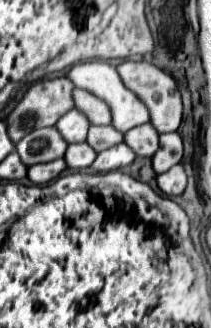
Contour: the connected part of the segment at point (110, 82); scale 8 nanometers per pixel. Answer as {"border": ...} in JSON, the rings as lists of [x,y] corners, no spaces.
{"border":[[[91,60],[91,62],[81,62],[81,64],[75,64],[71,66],[71,70],[65,74],[67,80],[71,80],[75,84],[75,88],[83,88],[87,90],[89,94],[95,94],[99,100],[107,102],[109,110],[111,110],[111,126],[119,132],[127,132],[131,130],[133,126],[139,126],[139,124],[145,124],[149,122],[149,112],[147,108],[143,106],[143,102],[123,86],[117,70],[113,64],[109,62],[101,62],[101,60]]]}

